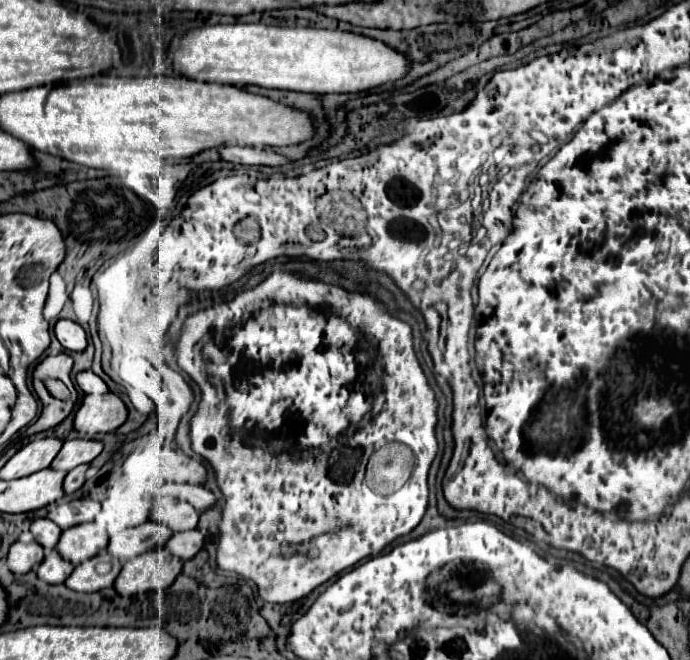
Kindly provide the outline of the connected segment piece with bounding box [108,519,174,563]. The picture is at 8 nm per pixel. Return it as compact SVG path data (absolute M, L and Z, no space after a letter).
M148 519L146 523L120 531L120 537L110 537L108 553L118 557L122 563L156 547L164 547L174 531L168 525Z

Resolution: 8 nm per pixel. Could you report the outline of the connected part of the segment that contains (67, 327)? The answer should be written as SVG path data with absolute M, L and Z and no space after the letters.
M60 319L54 327L56 339L60 341L60 345L68 351L84 351L88 341L86 341L86 331L70 319Z

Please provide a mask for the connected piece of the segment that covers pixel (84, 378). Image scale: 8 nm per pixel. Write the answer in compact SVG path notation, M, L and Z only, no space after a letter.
M82 371L76 375L76 381L84 393L94 393L94 395L104 395L108 393L108 385L92 371Z

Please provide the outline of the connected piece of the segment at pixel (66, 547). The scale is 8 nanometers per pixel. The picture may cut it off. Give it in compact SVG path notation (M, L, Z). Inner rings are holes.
M82 523L62 531L60 543L56 547L60 555L64 555L64 559L78 565L104 551L106 545L108 545L106 529L100 529L96 523Z

